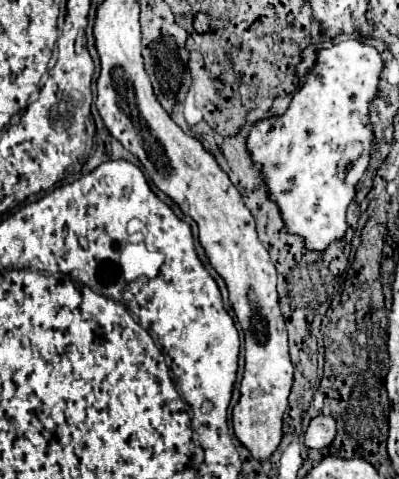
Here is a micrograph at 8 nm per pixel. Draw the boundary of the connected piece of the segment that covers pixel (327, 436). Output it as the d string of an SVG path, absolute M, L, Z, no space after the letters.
M327 415L313 417L305 431L305 447L323 449L329 447L333 439L335 439L335 419Z

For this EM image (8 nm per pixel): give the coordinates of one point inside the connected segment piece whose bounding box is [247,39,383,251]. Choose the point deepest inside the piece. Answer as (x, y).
(306, 153)

